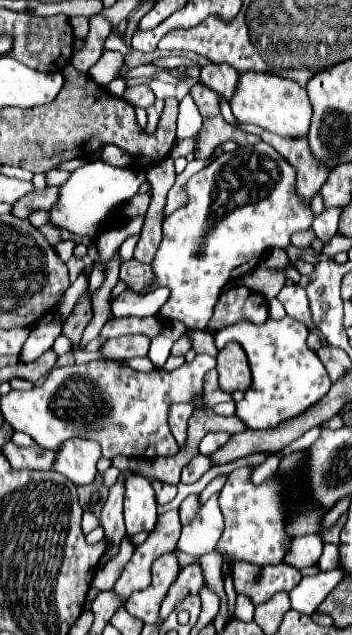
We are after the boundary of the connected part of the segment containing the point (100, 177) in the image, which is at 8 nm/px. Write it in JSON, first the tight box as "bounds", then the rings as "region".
{"bounds":[51,160,145,238],"region":[[[103,160],[85,162],[83,166],[73,170],[67,182],[61,186],[59,202],[55,208],[51,208],[51,222],[71,230],[73,234],[95,238],[101,230],[101,224],[105,222],[105,216],[109,216],[109,212],[113,212],[119,204],[135,196],[143,182],[145,172],[139,172],[135,168],[113,166]]]}

